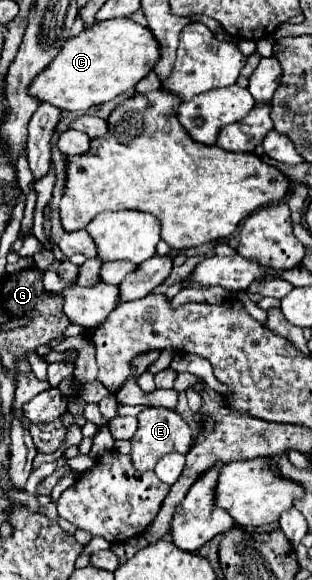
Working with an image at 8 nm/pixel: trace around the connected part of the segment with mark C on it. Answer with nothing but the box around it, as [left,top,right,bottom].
[30,17,160,111]

